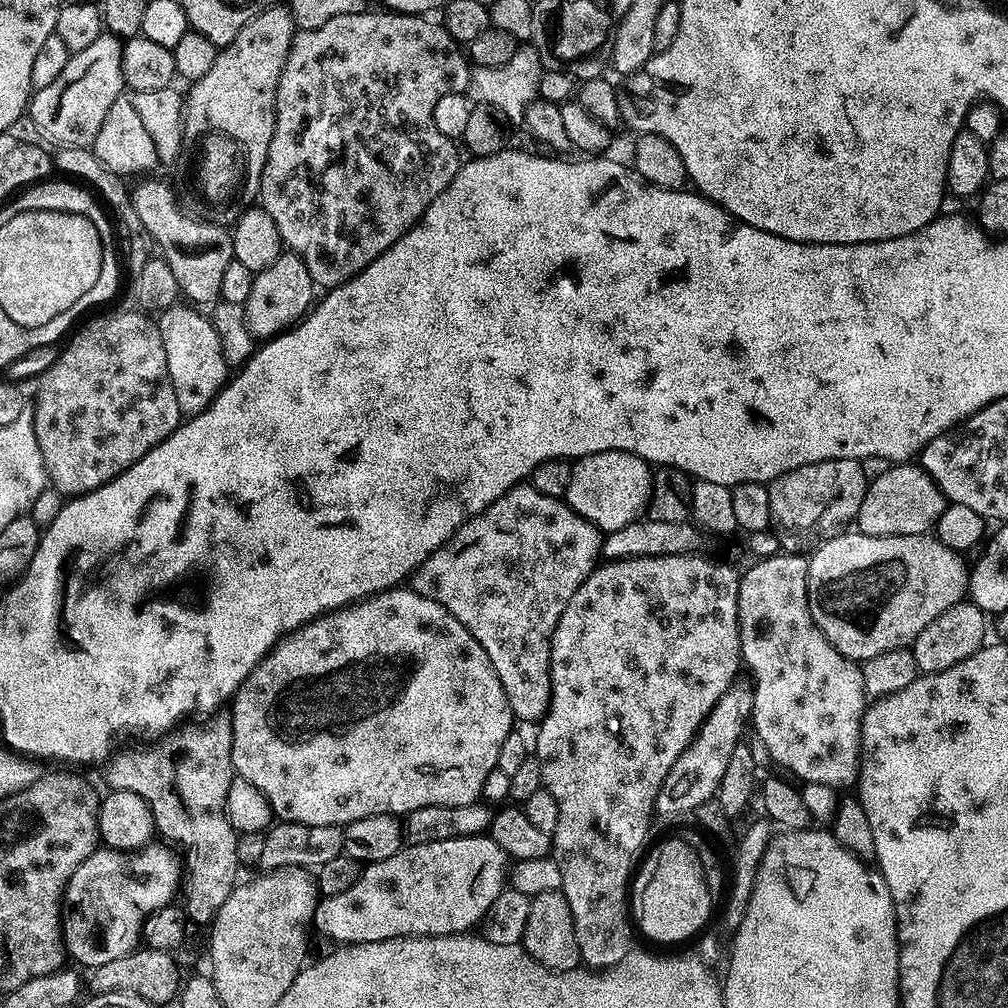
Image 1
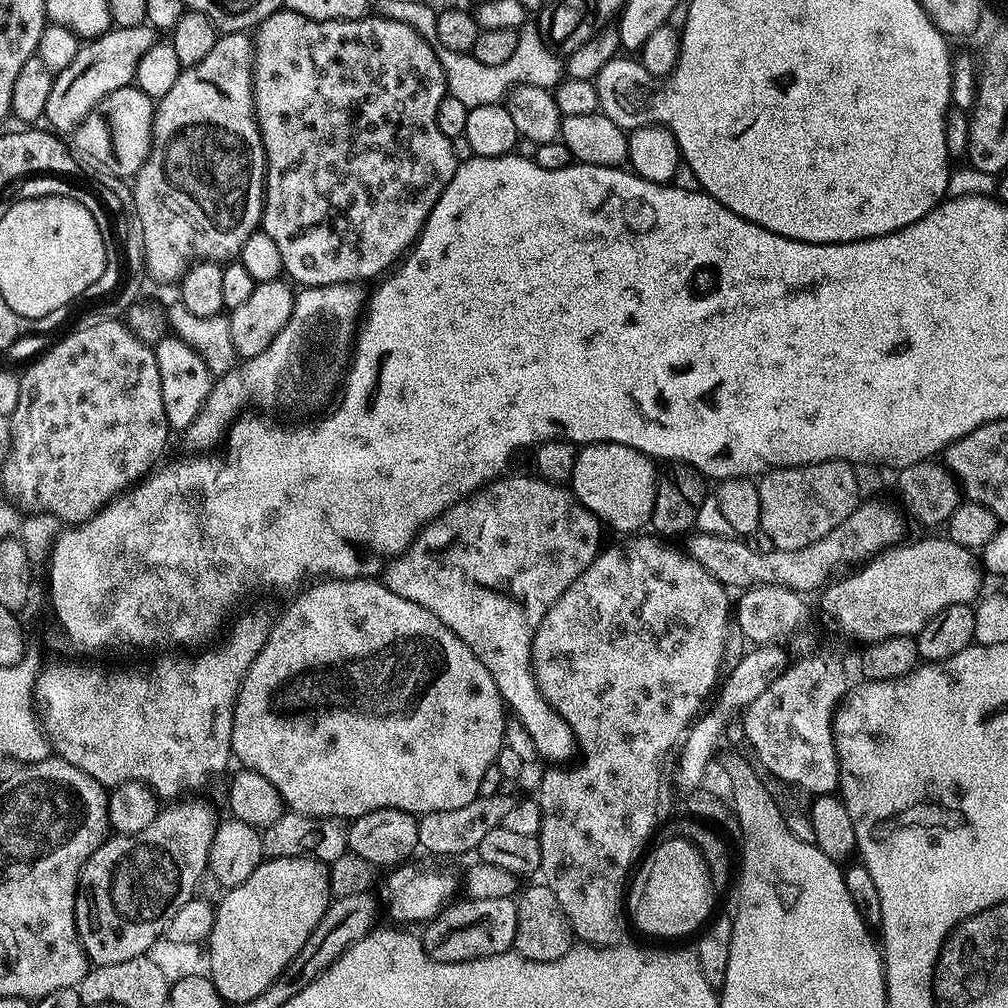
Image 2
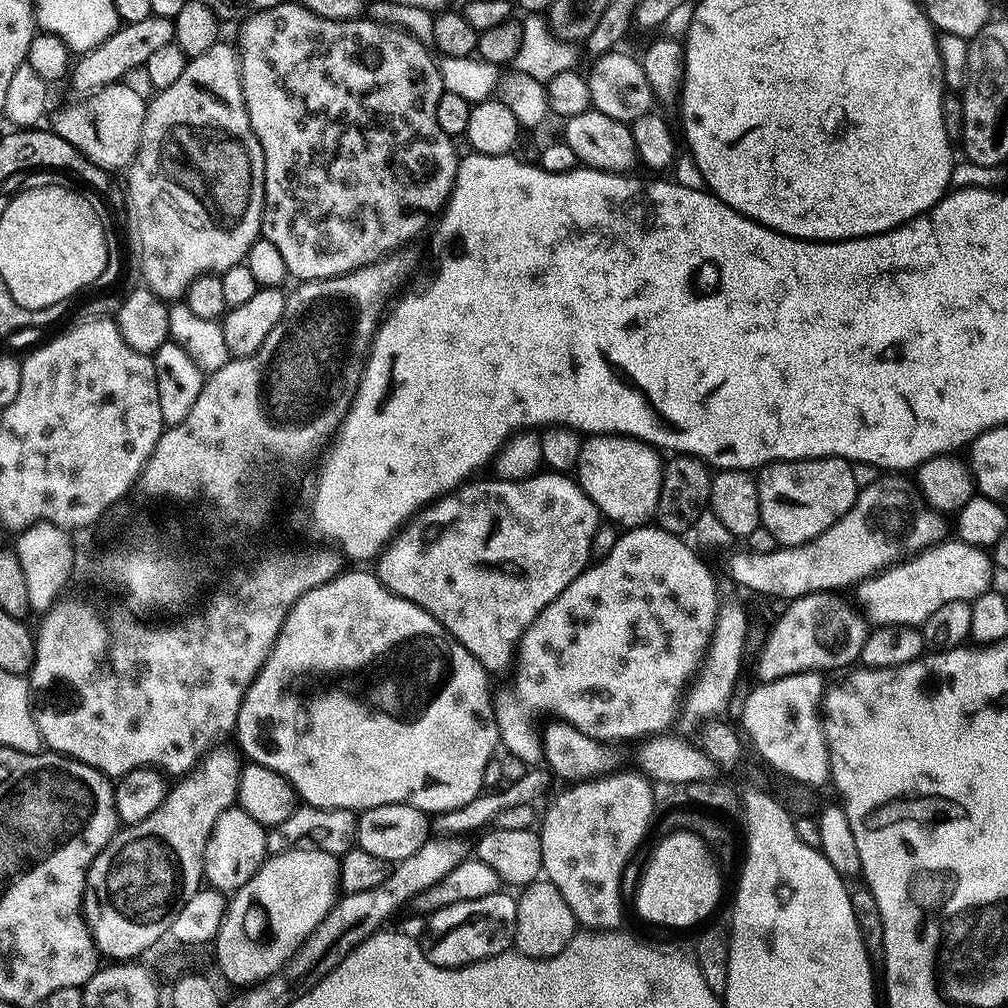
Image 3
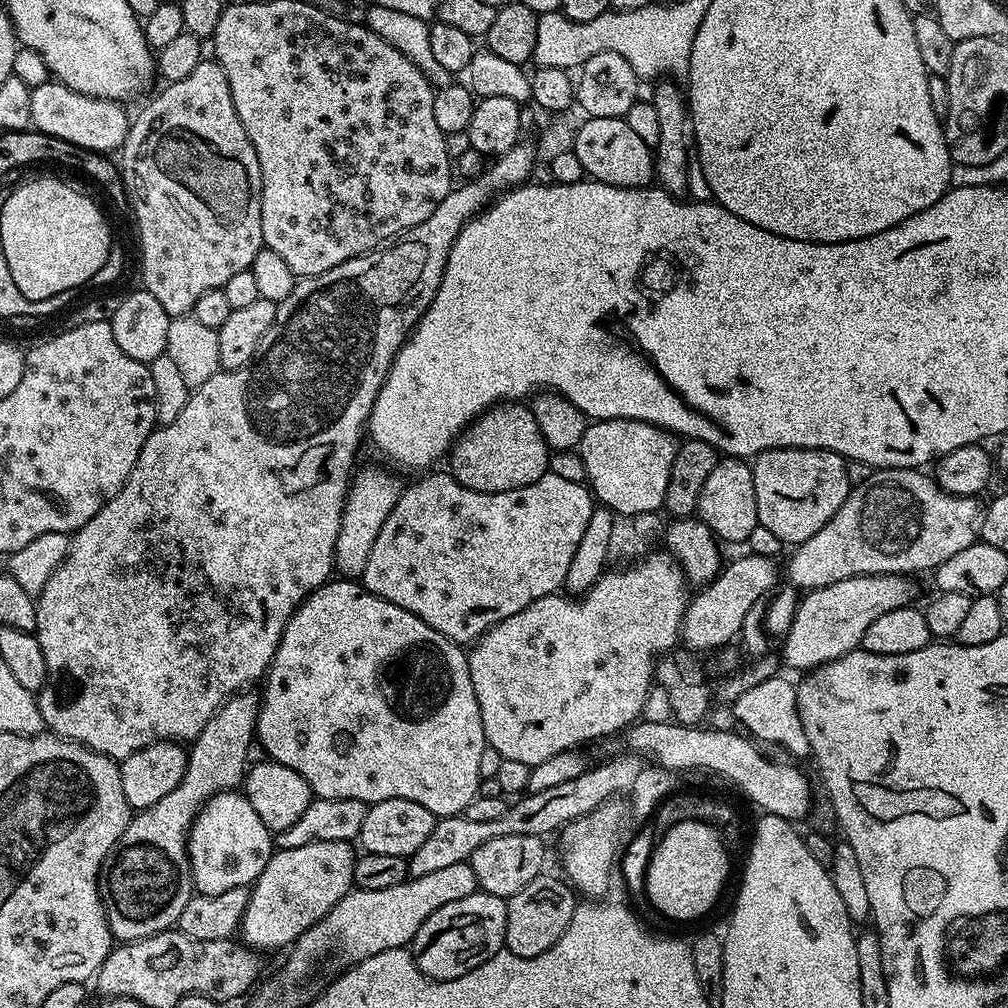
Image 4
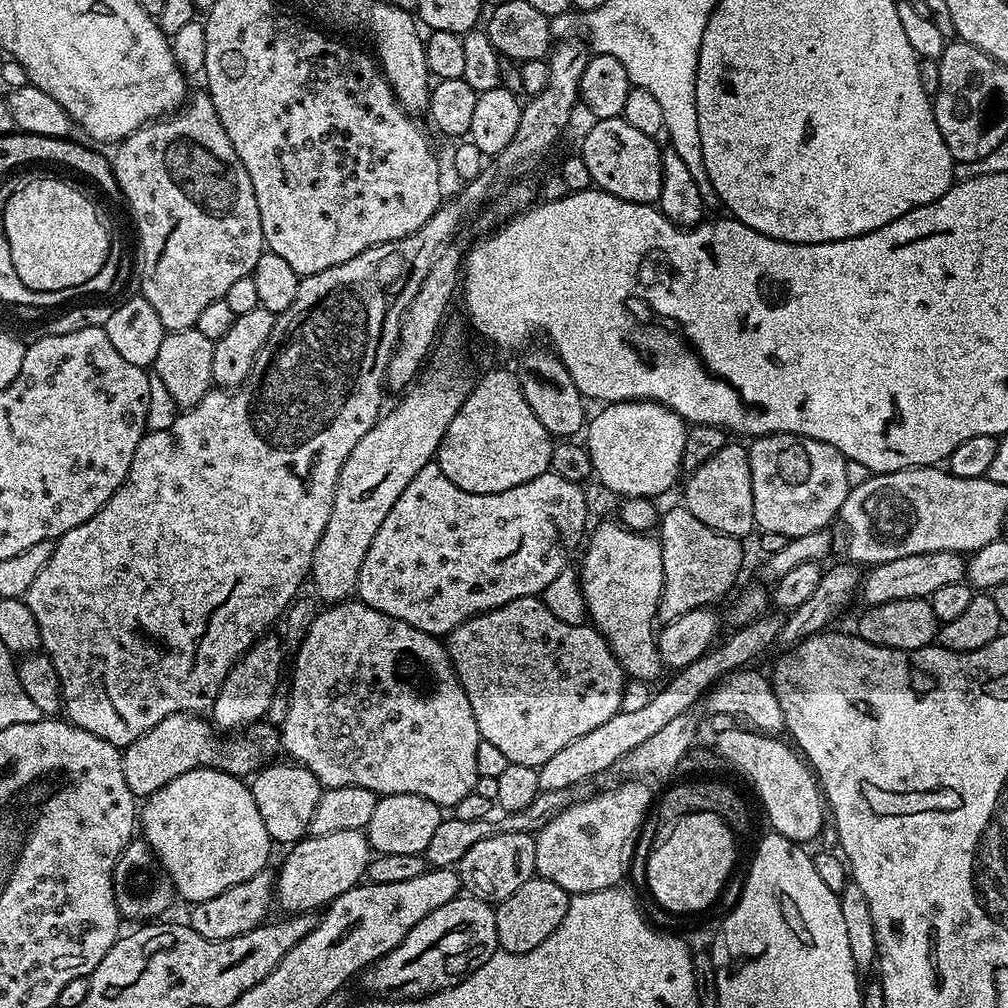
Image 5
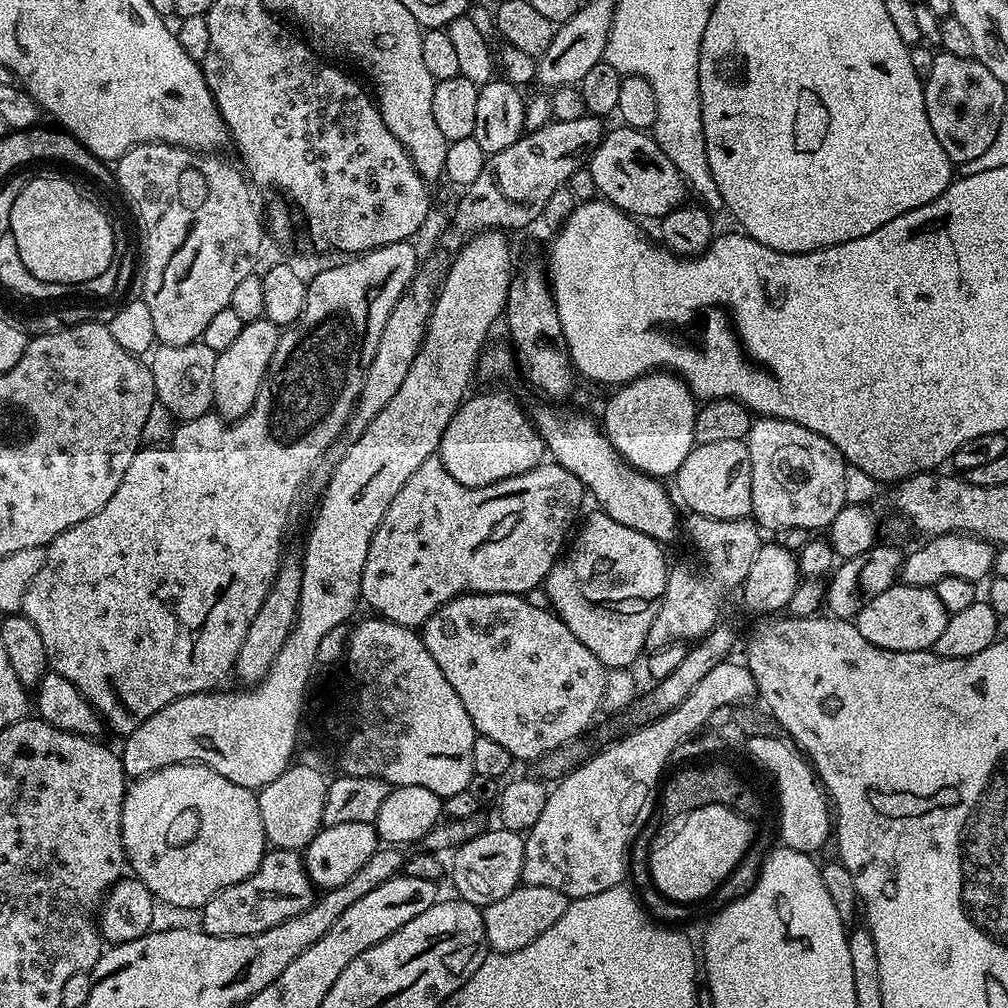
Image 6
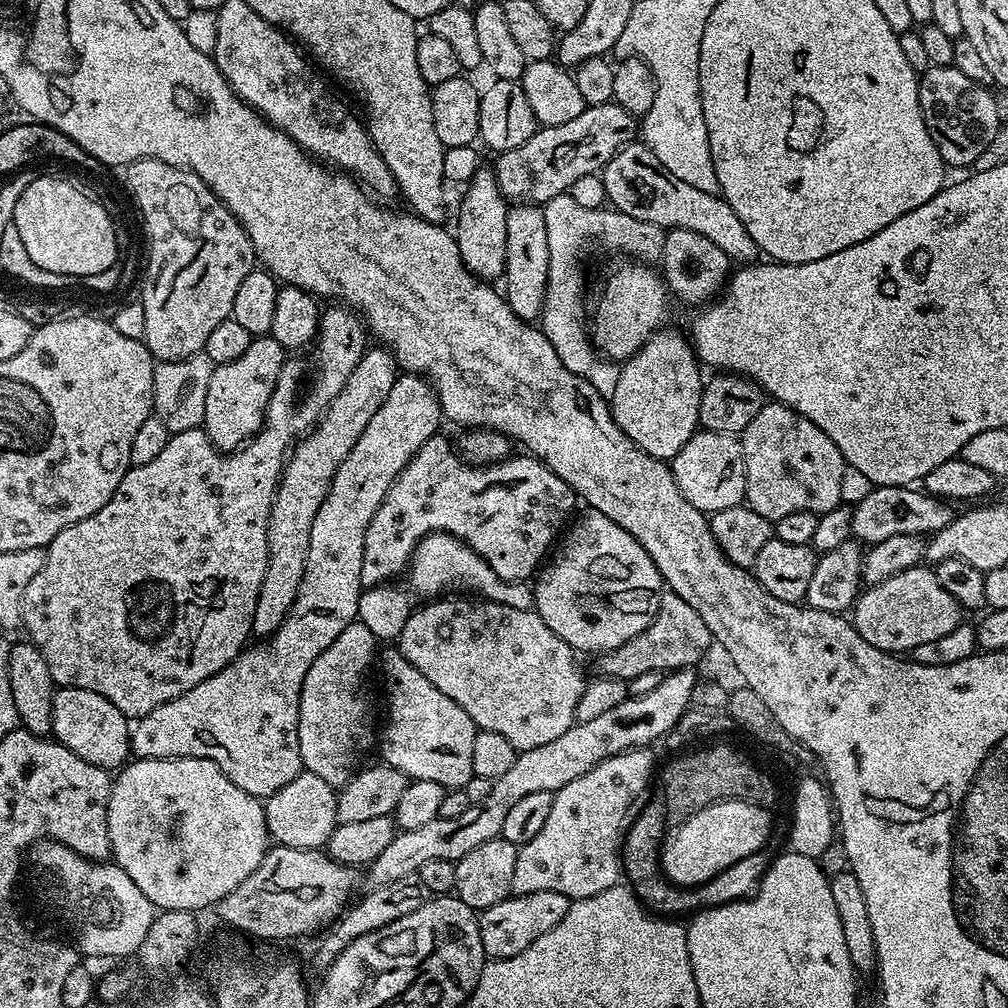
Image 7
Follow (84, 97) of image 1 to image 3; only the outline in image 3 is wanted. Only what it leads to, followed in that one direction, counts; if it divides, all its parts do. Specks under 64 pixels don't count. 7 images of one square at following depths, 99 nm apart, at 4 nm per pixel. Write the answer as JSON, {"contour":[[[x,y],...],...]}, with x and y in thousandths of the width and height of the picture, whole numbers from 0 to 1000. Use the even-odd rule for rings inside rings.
{"contour":[[[150,16],[142,22],[123,24],[105,42],[101,42],[90,52],[82,53],[79,60],[70,64],[69,78],[79,93],[90,93],[105,83],[114,83],[124,78],[130,67],[146,64],[149,54],[155,53],[160,46],[172,43],[175,38],[175,25],[164,16]]]}

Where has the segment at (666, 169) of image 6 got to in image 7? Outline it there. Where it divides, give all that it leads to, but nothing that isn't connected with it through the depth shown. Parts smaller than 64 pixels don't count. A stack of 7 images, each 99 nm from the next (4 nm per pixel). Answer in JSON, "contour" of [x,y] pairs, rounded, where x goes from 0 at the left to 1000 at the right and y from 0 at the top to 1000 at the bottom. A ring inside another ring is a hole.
{"contour":[[[628,141],[613,149],[613,153],[609,153],[609,157],[605,157],[598,167],[597,178],[602,201],[611,209],[660,228],[676,226],[700,232],[704,240],[709,240],[721,252],[723,259],[746,260],[751,257],[752,247],[748,236],[744,236],[740,224],[736,224],[736,216],[728,212],[717,194],[700,192],[669,177],[669,173],[665,173],[665,169],[661,169],[661,165],[657,165],[657,161],[653,161],[653,157],[649,157],[649,153],[637,141]]]}

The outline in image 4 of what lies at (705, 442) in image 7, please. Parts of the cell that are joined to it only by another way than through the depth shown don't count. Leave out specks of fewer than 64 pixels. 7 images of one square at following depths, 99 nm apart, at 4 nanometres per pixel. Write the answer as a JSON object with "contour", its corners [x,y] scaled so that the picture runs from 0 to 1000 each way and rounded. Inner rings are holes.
{"contour":[[[734,454],[711,455],[708,466],[704,466],[704,474],[700,474],[696,482],[690,508],[711,537],[723,536],[726,540],[737,541],[744,534],[744,526],[754,518],[745,459]]]}

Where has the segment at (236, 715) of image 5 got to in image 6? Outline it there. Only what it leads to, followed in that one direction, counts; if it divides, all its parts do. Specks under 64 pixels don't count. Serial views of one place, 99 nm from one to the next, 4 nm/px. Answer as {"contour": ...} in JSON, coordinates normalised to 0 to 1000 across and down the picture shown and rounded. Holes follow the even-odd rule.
{"contour":[[[283,551],[276,569],[266,588],[264,597],[256,601],[256,609],[252,609],[252,617],[248,617],[248,625],[244,625],[244,634],[240,636],[240,645],[236,645],[232,671],[239,675],[239,680],[253,681],[272,661],[272,653],[284,638],[288,625],[294,620],[296,601],[300,593],[300,556],[297,551]]]}

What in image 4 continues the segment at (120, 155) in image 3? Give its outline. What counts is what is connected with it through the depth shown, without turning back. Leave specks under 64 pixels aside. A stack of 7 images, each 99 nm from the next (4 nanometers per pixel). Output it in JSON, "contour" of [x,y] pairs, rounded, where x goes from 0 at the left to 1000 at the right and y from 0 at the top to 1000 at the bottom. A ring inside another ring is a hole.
{"contour":[[[47,81],[32,88],[30,95],[31,126],[35,130],[53,135],[59,139],[69,141],[74,147],[100,153],[111,153],[123,146],[123,138],[127,132],[129,115],[123,112],[124,104],[114,99],[102,99],[96,95],[77,93],[69,89],[64,83],[59,81]]]}

